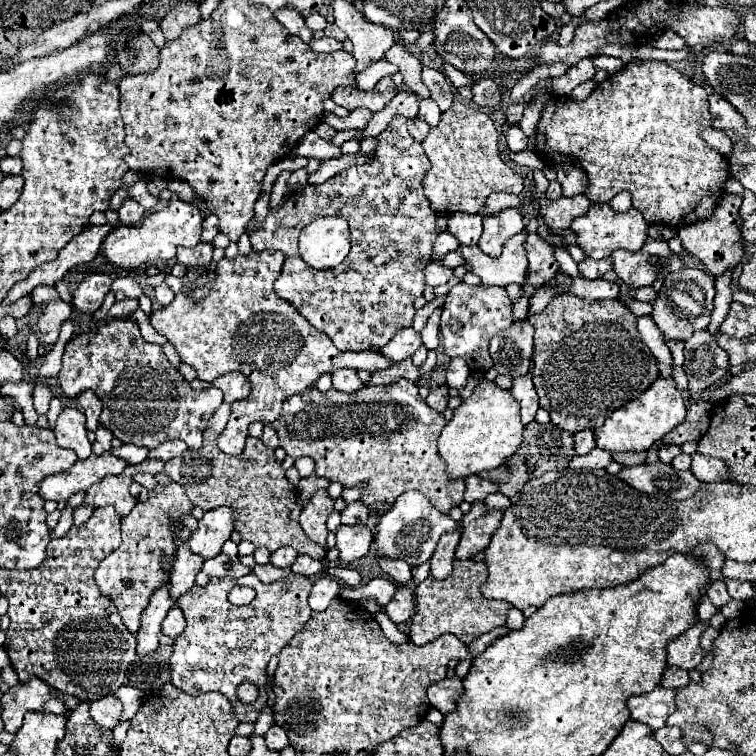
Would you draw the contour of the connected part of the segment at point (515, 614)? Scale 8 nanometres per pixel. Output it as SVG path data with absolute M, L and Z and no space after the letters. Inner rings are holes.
M511 608L511 610L507 612L507 624L505 624L505 626L507 626L509 630L517 630L517 628L521 628L523 622L525 622L525 616L523 616L521 610Z

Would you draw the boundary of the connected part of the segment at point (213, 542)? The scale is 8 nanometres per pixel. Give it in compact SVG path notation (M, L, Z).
M215 508L211 512L205 512L199 520L197 530L191 532L189 548L193 554L199 554L203 558L213 558L221 552L221 546L225 540L229 540L233 532L233 512L231 508Z

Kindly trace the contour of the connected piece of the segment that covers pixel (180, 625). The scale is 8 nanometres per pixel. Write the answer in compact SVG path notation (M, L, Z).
M173 606L173 608L169 610L169 614L165 616L165 620L163 620L163 634L175 638L175 636L179 636L183 630L185 630L185 616L183 616L183 612L181 612L179 606Z

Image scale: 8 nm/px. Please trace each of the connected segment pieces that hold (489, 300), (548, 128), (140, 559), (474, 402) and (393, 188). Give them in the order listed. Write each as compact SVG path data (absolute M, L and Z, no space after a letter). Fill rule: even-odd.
M457 284L447 294L445 308L441 312L441 338L443 350L451 358L463 358L471 370L487 372L493 362L489 356L489 340L497 332L509 328L513 322L513 304L505 288L481 286L469 288L467 284Z
M629 62L623 70L597 84L593 94L583 102L551 94L549 100L545 100L537 124L535 152L549 168L561 162L579 166L589 178L585 196L591 202L609 202L615 194L625 190L633 198L633 208L643 212L647 224L665 224L679 230L681 226L707 220L723 198L725 182L729 180L729 162L725 156L707 146L699 136L701 128L711 126L707 96L709 94L699 84L667 62Z
M171 482L169 486L157 486L147 502L137 502L137 506L121 520L123 542L117 552L109 554L95 570L95 580L101 592L111 598L127 626L129 632L139 630L141 612L147 608L151 594L165 582L165 564L175 560L175 542L171 532L171 522L181 514L191 514L191 500L185 496L181 484ZM165 560L165 562L163 562Z
M483 378L473 394L455 410L451 422L441 432L439 454L453 478L467 478L503 464L505 458L513 456L513 452L519 448L521 436L523 424L519 418L519 404L511 390L503 390L495 382Z
M395 116L393 122L389 124L389 128L387 128L385 132L379 134L379 144L377 144L377 148L375 148L375 158L373 158L371 162L367 162L367 164L363 164L363 166L351 166L351 168L347 168L347 170L335 174L333 178L329 178L327 182L323 182L323 184L319 184L319 186L305 186L303 190L293 192L291 196L295 196L295 198L287 198L279 208L269 208L267 218L265 218L259 226L253 226L251 222L247 224L247 234L249 234L249 238L251 238L253 250L273 248L273 250L281 250L281 252L285 254L285 264L283 264L281 276L275 280L275 292L277 292L277 296L283 298L285 302L293 304L293 308L295 308L297 312L301 312L301 316L305 316L305 320L307 320L313 328L325 332L325 334L333 340L333 344L335 344L337 348L341 348L341 352L359 352L359 350L367 350L367 348L379 350L381 346L385 346L385 344L395 336L395 332L397 332L399 328L405 328L405 326L411 326L411 324L413 324L413 316L415 316L413 302L415 302L415 298L419 298L419 296L425 292L425 274L423 274L423 270L425 270L427 264L431 264L431 262L435 260L433 244L435 244L435 240L437 240L437 236L439 236L439 232L437 232L437 216L439 216L439 214L431 208L429 200L427 200L425 194L423 194L423 180L425 180L425 174L429 172L429 168L431 168L431 162L429 162L429 158L425 156L423 146L421 146L419 142L415 142L415 140L411 138L411 134L407 132L407 120L405 120L403 116ZM320 214L337 214L337 216L341 216L341 218L345 218L345 220L349 222L349 226L351 226L351 252L349 252L349 256L347 256L337 268L317 272L315 268L309 268L309 266L299 258L297 240L299 240L301 228L304 228L313 220L320 218Z

